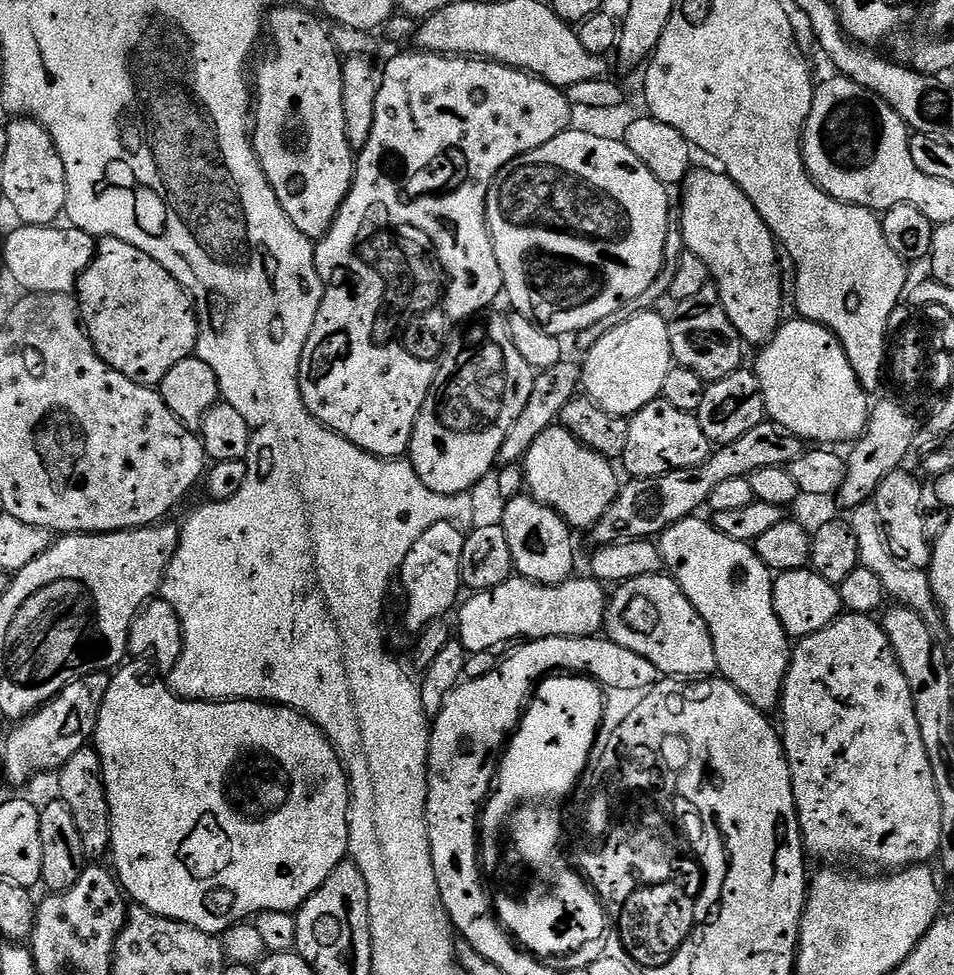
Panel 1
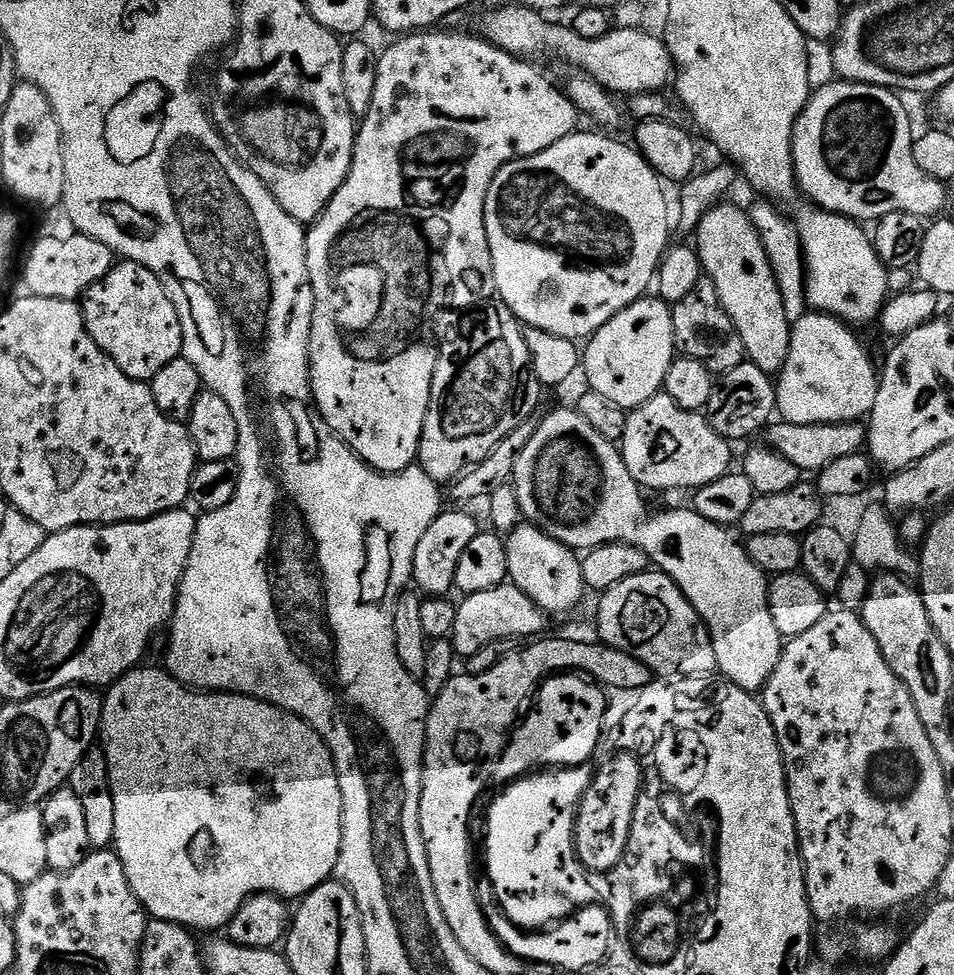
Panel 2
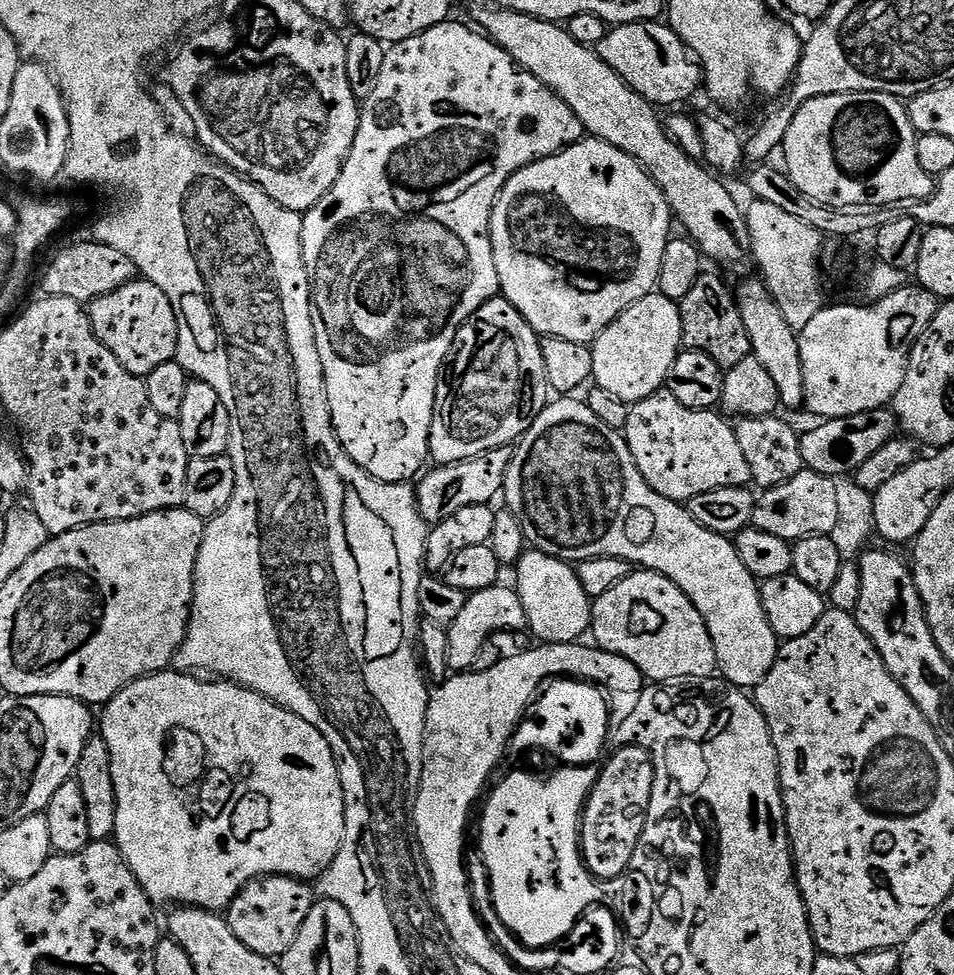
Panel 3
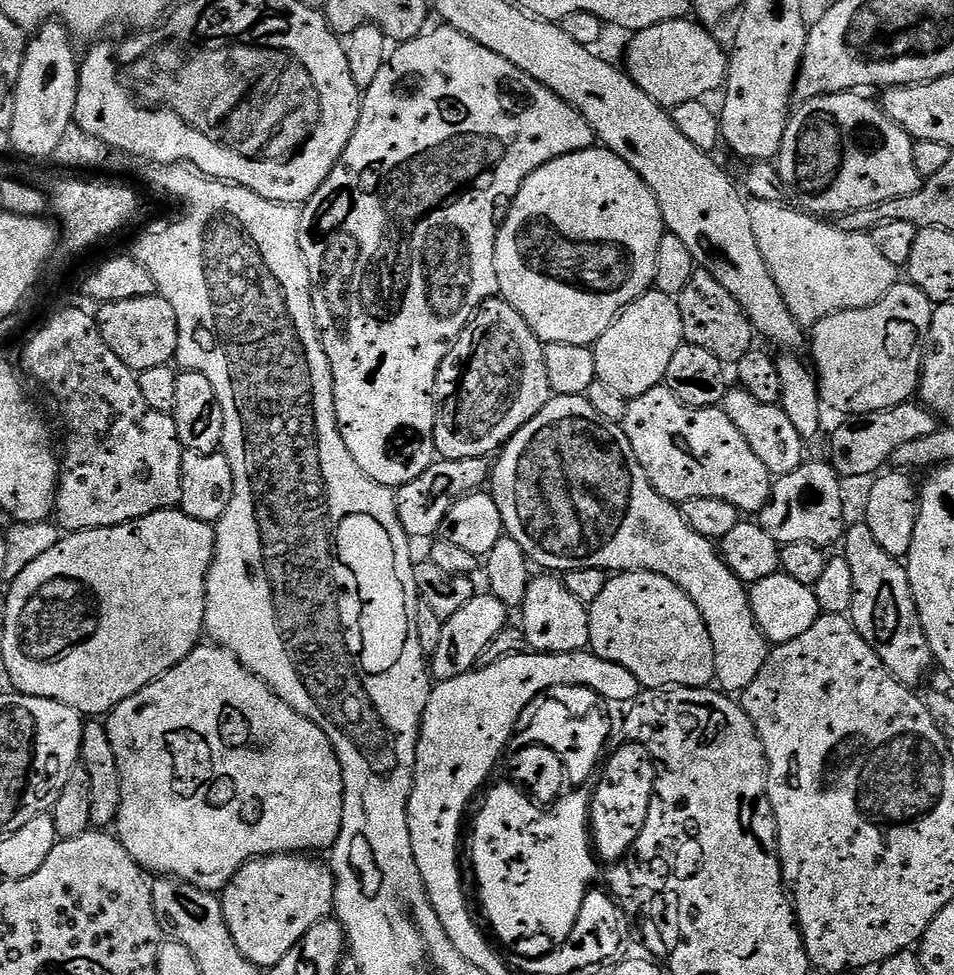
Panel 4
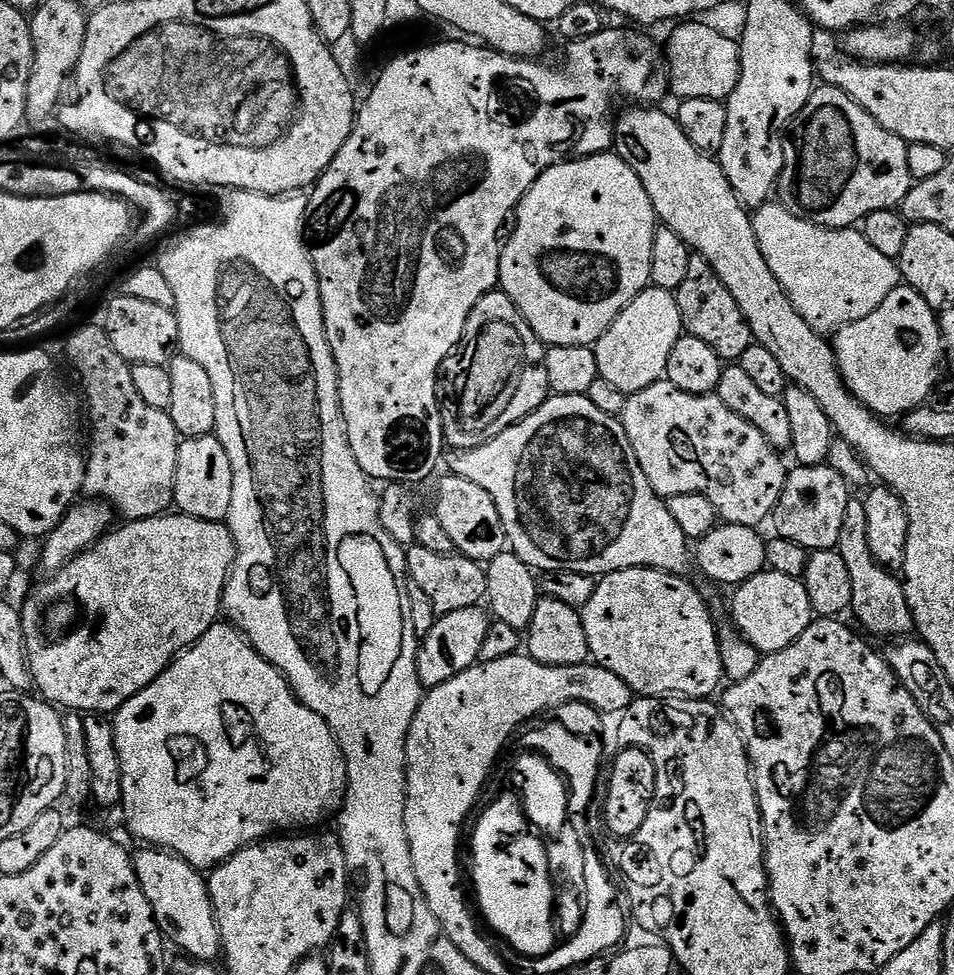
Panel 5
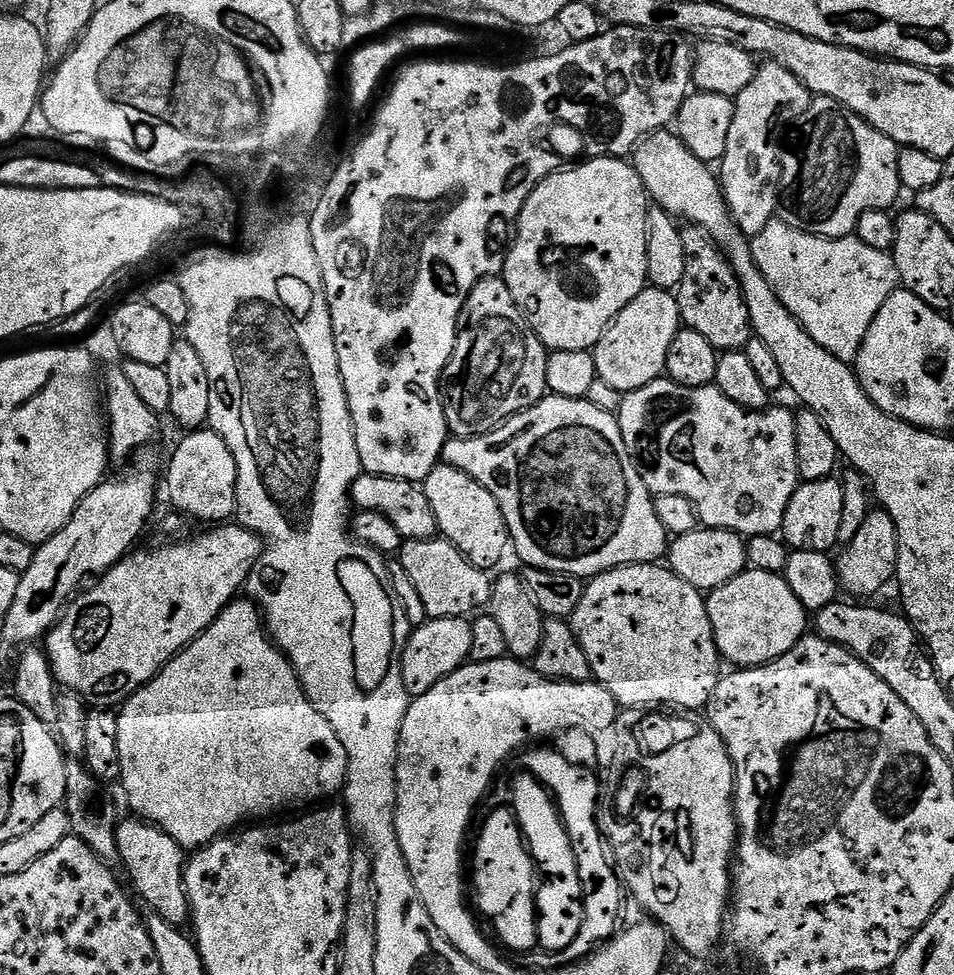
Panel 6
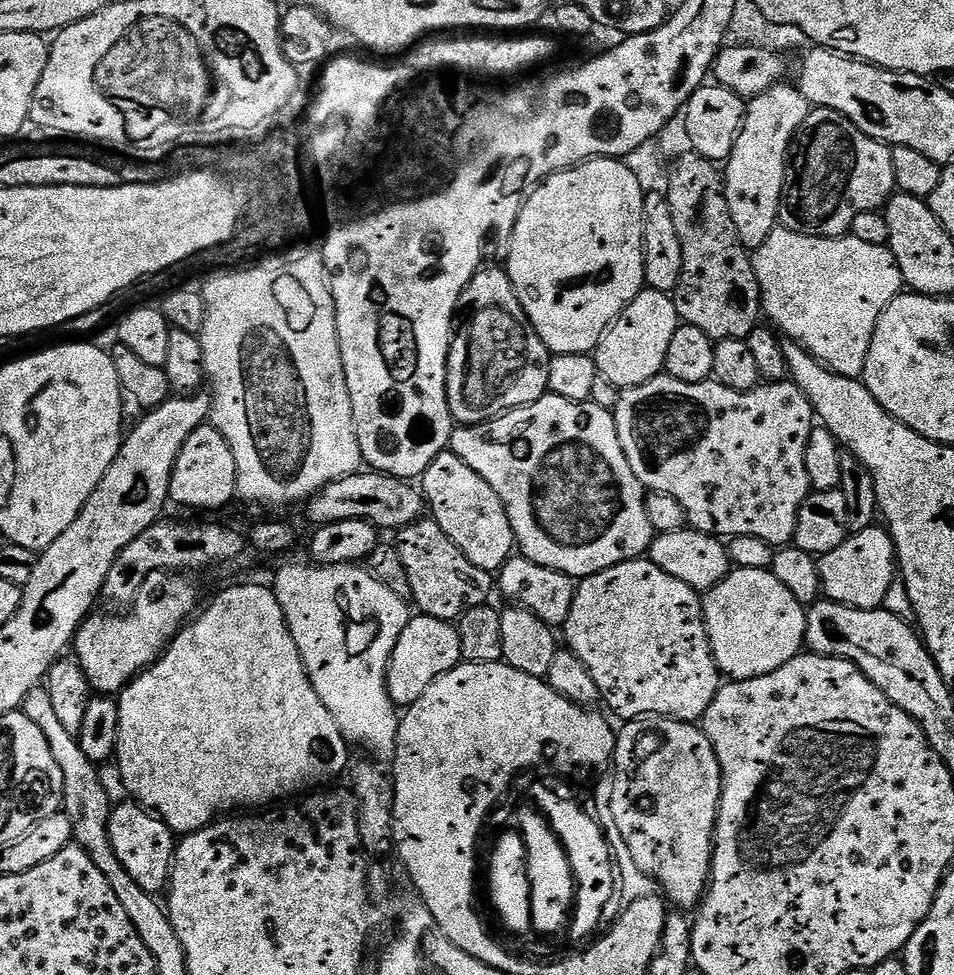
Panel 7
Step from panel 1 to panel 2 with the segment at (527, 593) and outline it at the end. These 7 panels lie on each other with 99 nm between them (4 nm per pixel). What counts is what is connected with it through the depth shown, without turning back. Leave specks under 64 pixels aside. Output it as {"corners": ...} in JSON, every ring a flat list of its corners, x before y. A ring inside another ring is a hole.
{"corners":[[511,582,500,584,494,590,465,595,461,600,464,601,459,601,454,630,450,637,457,657,467,658,478,654,478,650,499,640,512,642,515,641,515,636,536,638,543,633,540,631,544,628,544,620,546,621,545,612]]}

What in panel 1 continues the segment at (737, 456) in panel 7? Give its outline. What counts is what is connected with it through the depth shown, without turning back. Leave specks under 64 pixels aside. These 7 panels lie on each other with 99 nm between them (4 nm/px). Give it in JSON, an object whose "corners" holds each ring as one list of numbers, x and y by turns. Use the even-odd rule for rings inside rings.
{"corners":[[663,398,650,402,628,420,630,438,626,438,626,450,622,457,624,468,632,478,661,476,679,468,693,468,708,459,710,445,695,415,674,410]]}

